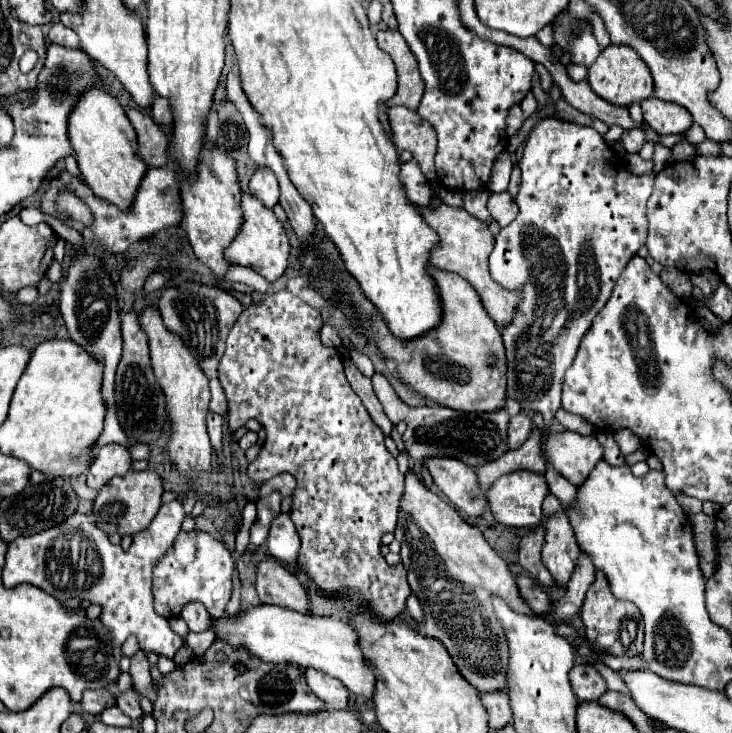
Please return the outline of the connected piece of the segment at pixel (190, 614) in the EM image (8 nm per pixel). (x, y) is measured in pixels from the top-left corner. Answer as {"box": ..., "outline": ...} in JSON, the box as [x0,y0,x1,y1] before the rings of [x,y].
{"box":[181,602,211,632],"outline":[[[189,602],[181,610],[181,618],[187,622],[191,632],[205,632],[207,630],[207,620],[211,618],[207,608],[201,602]]]}

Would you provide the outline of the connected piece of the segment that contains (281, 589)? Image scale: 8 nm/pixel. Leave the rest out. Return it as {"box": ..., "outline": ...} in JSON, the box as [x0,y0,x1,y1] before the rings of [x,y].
{"box":[257,560,309,614],"outline":[[[277,560],[261,562],[257,570],[257,594],[261,604],[275,604],[309,614],[309,598],[301,582]]]}

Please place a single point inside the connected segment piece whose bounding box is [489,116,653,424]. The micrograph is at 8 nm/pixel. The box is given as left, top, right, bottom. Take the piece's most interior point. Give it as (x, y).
(581, 218)

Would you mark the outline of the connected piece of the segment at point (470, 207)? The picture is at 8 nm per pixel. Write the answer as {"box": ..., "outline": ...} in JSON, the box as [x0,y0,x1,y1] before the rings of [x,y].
{"box":[463,190,491,224],"outline":[[[479,190],[475,194],[463,194],[463,208],[477,220],[491,224],[491,216],[487,212],[487,198],[489,198],[487,190]]]}

